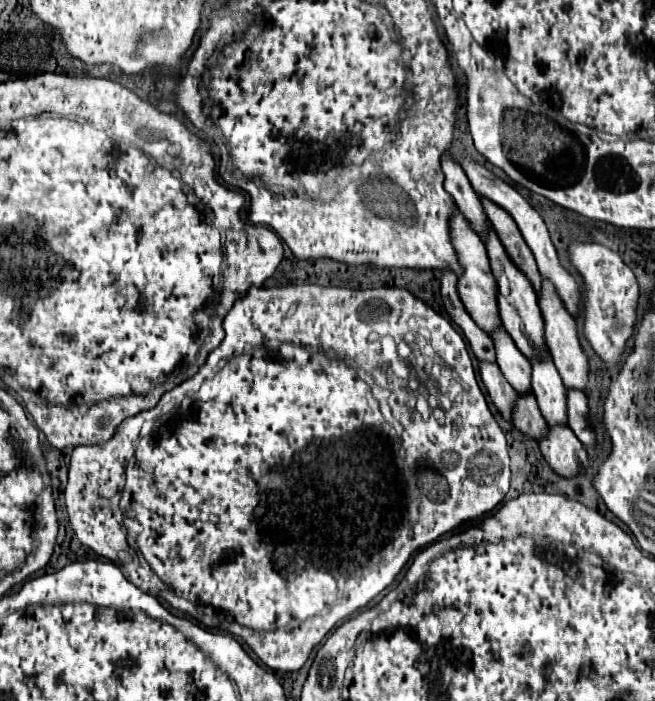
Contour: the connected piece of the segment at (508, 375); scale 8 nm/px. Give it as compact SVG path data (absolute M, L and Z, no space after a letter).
M497 327L491 333L491 339L495 345L497 365L501 367L503 375L511 383L511 387L519 393L531 391L531 387L529 387L529 359L525 359L525 355L517 349L511 335L503 327Z

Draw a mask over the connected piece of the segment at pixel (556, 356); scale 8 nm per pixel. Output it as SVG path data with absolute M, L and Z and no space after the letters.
M541 279L541 291L539 291L539 309L545 321L545 345L549 347L551 355L553 355L553 363L565 383L565 387L581 387L585 389L587 385L587 357L579 345L577 339L577 325L573 321L573 317L569 315L569 311L565 309L561 297L555 291L555 285L549 279Z

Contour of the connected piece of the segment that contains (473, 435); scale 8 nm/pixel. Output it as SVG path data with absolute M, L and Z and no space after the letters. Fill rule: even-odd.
M282 285L273 287L273 289L253 286L249 295L245 295L245 299L239 299L235 303L235 307L229 311L229 315L223 321L223 329L227 333L223 343L209 355L205 367L201 367L197 377L193 377L193 379L181 383L179 387L175 387L173 391L165 393L161 397L161 403L151 413L141 413L133 419L127 419L117 429L117 435L109 443L103 443L103 447L75 447L73 449L71 463L69 463L69 481L67 481L67 487L63 491L65 505L67 505L67 513L69 513L69 523L77 535L77 539L83 545L87 545L89 549L93 549L95 553L103 555L105 559L109 559L113 563L121 563L119 553L127 551L127 553L131 553L131 563L127 563L127 565L121 563L121 567L141 569L141 559L131 549L131 545L133 545L141 551L141 555L151 565L151 569L169 585L169 587L165 585L165 589L163 589L157 583L157 577L153 573L149 577L149 583L145 583L139 573L131 573L131 575L127 573L127 577L139 589L153 589L153 591L157 589L159 595L173 609L183 611L185 615L193 617L195 621L199 621L207 627L215 627L215 629L239 635L267 667L279 669L279 671L299 671L303 667L303 663L307 661L311 649L317 643L321 643L321 639L339 621L347 619L357 609L363 609L387 585L393 583L393 579L399 575L399 571L403 569L403 565L407 563L409 555L415 549L421 549L421 547L437 541L441 535L457 529L459 525L493 511L505 499L505 495L509 491L509 477L511 477L507 439L503 429L499 427L499 423L491 415L487 401L485 401L485 395L481 393L481 389L477 385L473 363L463 337L451 327L449 321L445 321L441 315L437 315L433 309L429 309L423 301L415 299L405 289L355 291L355 289L345 289L345 287L319 287L319 285ZM275 323L285 323L285 333L289 329L291 343L281 343L275 349L269 349L265 343L261 343L259 331L265 333ZM247 345L251 345L251 347L263 345L263 347L261 349L249 349L247 353L241 353L241 349ZM429 345L435 349L435 353L439 357L439 365L441 365L441 379L439 379L441 387L439 387L439 391L449 399L449 409L445 411L445 423L443 425L440 425L433 416L433 410L439 406L437 397L425 389L425 385L419 381L417 369L413 367L415 347L429 347ZM320 349L329 355L345 357L345 363L349 363L349 367L343 365L339 359L329 359L327 355L321 355ZM409 377L413 377L412 393L408 393L408 390L410 391L408 387ZM380 386L395 386L393 390L395 392L392 392L392 396L395 399L398 396L398 407L389 406L390 393ZM147 421L153 423L153 427L145 437L141 437L141 427ZM389 424L401 424L403 428L400 435L401 441ZM257 439L281 439L281 445L277 449L273 449L271 457L255 461L257 459ZM406 471L414 472L417 475L419 495L417 495L417 487L413 487L413 481L409 481L405 477ZM385 495L405 499L405 503L411 503L411 499L417 495L417 500L419 500L417 523L411 524L407 518L403 518L401 504L399 502L397 504L397 499L387 499Z

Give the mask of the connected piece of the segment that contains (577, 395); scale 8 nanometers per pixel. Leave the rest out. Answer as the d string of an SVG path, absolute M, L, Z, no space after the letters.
M567 389L567 423L583 445L595 443L595 433L589 429L587 397L581 389Z

